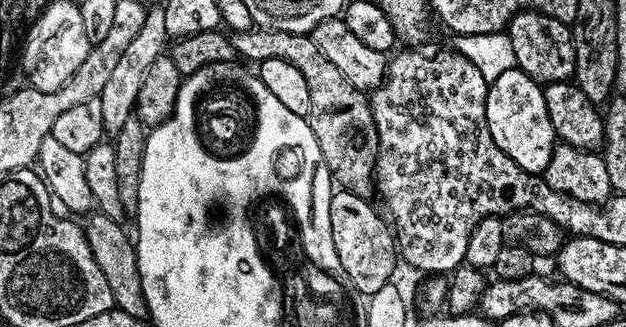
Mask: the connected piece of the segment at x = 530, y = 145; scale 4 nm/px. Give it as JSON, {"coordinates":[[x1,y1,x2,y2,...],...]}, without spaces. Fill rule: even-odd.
{"coordinates":[[519,67,502,71,498,79,490,82,486,95,486,123,494,143,518,167,528,173,543,174,550,163,550,155,558,144,554,127,550,123,550,111,546,111,546,99,541,82,526,75]]}

